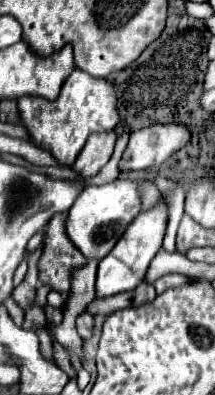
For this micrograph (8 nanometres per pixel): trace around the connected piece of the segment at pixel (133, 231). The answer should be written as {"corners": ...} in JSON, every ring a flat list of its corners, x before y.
{"corners":[[161,196,161,202,153,210,139,214,135,218,135,222,129,224,129,228,125,230,121,240,115,244,115,248,103,260,99,260,95,298,109,298,109,296,115,296,121,292,131,292,143,282,149,262,153,260,153,256,157,254,157,250,163,244,163,236,165,236,165,228,167,228,167,216,169,216,167,214,167,200,165,200,165,196]]}

